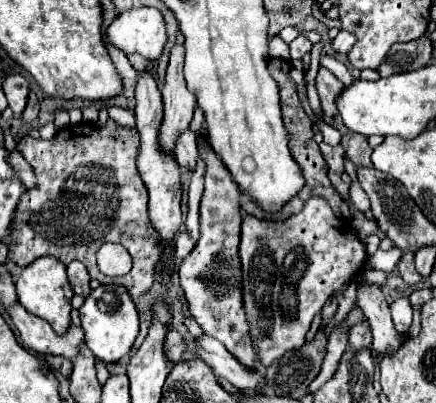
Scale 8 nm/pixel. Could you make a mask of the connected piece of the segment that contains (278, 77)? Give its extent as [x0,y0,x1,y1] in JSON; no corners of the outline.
[268,58,350,220]

